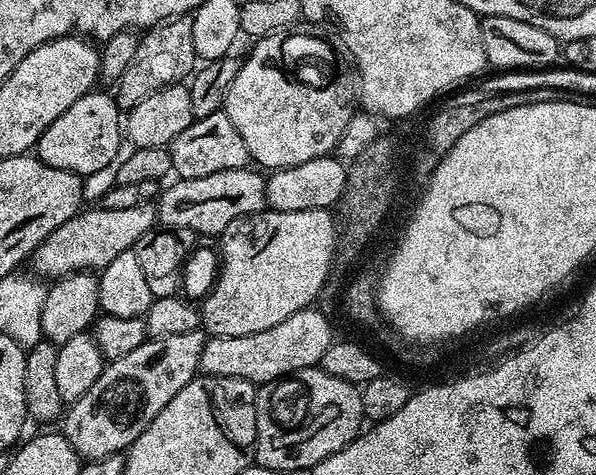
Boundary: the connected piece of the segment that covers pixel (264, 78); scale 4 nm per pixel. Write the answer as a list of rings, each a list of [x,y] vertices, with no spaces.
[[[297,31],[260,37],[249,57],[241,60],[239,74],[235,74],[235,82],[231,82],[231,90],[225,95],[223,110],[227,118],[231,118],[235,130],[243,137],[250,161],[254,165],[262,164],[257,166],[265,170],[299,166],[311,162],[311,158],[330,155],[355,114],[355,76],[350,65],[345,65],[333,53],[332,46],[323,37]]]

